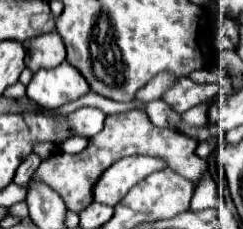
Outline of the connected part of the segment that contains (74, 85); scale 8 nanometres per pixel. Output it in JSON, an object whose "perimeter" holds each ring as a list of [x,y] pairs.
{"perimeter":[[[67,61],[55,69],[39,69],[27,85],[27,97],[43,109],[57,109],[89,91],[83,75]]]}

